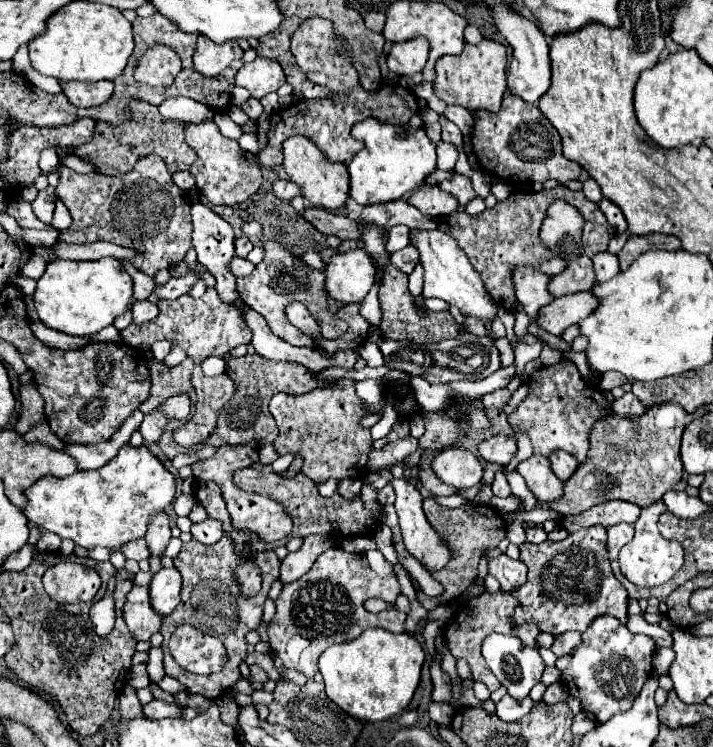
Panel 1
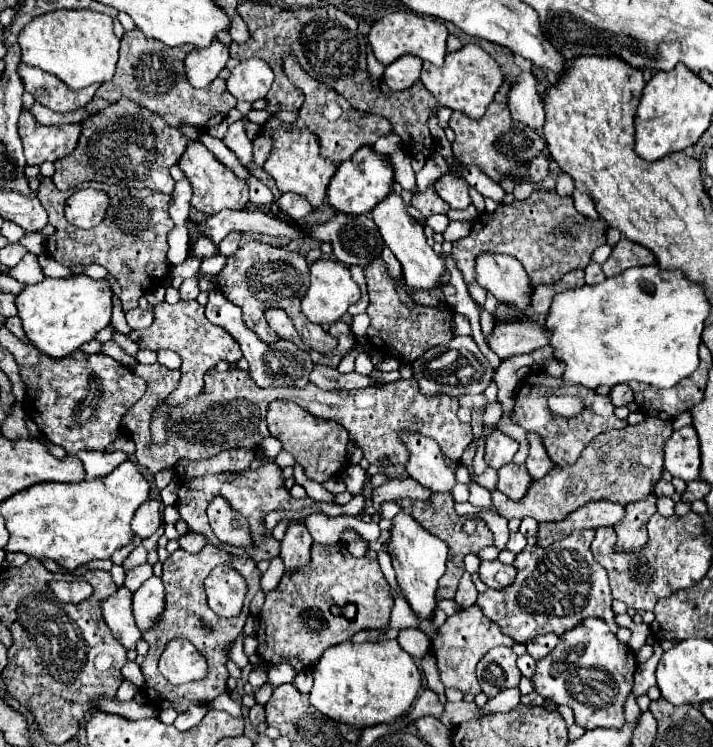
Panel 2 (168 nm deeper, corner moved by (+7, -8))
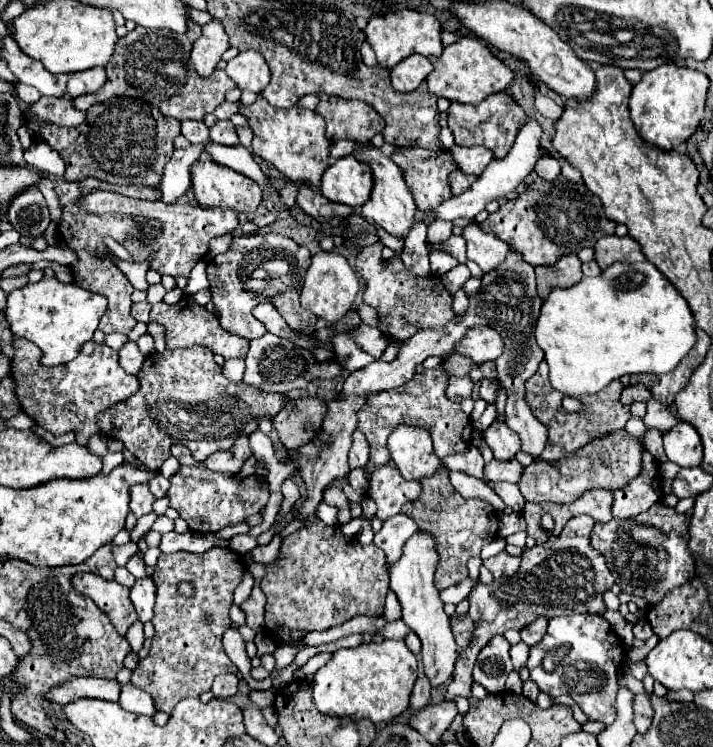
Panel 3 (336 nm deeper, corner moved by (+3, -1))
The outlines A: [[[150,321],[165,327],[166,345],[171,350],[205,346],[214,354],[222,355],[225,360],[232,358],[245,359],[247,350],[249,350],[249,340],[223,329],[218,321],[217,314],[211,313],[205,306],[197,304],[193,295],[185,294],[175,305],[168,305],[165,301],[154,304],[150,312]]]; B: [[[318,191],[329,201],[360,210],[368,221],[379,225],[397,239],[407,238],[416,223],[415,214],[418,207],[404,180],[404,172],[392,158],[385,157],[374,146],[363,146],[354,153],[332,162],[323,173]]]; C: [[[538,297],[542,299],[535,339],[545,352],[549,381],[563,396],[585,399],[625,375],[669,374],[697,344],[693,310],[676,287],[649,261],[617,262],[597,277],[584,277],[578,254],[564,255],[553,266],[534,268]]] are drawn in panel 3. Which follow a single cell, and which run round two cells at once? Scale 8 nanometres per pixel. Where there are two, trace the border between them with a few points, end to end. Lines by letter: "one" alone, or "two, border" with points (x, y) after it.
A: one
B: two, border (351, 154), (364, 162), (372, 170), (374, 182), (370, 195), (360, 209)
C: two, border (584, 277), (566, 288), (556, 286), (542, 300)

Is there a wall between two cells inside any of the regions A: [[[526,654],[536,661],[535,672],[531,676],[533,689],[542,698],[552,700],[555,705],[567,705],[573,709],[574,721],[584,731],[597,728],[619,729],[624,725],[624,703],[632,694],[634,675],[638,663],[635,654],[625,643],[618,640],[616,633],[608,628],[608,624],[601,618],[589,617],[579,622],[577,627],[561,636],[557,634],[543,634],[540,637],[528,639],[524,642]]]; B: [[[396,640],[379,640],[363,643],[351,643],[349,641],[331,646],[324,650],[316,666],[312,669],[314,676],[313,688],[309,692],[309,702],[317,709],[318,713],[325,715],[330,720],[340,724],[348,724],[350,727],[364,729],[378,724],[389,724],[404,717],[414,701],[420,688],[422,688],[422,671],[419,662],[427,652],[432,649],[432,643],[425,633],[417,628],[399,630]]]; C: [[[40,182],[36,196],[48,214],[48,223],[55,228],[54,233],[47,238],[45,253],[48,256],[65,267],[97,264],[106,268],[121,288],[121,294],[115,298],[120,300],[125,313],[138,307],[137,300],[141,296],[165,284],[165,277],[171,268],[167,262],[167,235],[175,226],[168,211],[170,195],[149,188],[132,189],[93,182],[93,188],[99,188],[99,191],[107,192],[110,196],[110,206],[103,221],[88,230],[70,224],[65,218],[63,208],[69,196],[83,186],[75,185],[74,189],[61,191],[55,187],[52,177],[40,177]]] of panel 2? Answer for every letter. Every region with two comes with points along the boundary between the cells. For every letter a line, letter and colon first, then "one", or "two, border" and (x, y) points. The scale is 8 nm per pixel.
A: two, border (559, 636), (554, 648), (543, 657), (535, 660)
B: two, border (396, 639), (398, 645), (418, 662)
C: one

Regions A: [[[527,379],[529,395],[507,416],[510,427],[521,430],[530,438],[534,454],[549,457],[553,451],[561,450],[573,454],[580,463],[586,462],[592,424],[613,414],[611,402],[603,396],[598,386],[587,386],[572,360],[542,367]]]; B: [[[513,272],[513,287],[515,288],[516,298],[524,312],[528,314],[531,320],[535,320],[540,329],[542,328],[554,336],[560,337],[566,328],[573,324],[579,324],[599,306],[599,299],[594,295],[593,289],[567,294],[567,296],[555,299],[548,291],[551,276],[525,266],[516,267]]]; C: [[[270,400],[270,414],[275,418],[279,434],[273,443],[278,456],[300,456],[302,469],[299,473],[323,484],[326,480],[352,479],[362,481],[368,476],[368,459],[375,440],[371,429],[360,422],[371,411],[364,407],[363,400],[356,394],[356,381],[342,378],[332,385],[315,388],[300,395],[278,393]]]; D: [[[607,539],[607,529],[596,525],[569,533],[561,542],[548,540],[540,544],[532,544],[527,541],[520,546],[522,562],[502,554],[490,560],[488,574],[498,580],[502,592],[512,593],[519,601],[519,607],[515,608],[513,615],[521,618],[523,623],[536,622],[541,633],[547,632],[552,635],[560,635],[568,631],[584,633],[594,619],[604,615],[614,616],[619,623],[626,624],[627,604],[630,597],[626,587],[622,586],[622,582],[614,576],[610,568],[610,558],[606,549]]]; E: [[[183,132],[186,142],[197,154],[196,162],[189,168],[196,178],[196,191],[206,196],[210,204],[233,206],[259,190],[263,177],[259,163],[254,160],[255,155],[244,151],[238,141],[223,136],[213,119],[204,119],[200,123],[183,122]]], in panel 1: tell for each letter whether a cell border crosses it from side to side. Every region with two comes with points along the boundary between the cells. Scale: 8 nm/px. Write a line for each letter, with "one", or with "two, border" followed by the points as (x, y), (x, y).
A: one
B: two, border (555, 299), (539, 312), (535, 321)
C: one
D: two, border (523, 561), (527, 568), (526, 580), (518, 588), (510, 592)
E: one

